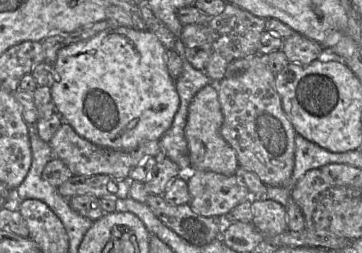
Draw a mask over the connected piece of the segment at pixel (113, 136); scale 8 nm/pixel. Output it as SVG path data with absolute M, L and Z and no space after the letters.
M125 26L107 28L86 40L62 47L57 53L53 67L56 72L56 81L50 87L50 91L56 112L60 114L62 119L67 122L78 135L95 145L130 152L144 142L159 141L164 133L171 127L174 116L179 109L180 97L176 90L175 81L171 78L166 66L166 49L157 36L150 31L140 31Z

